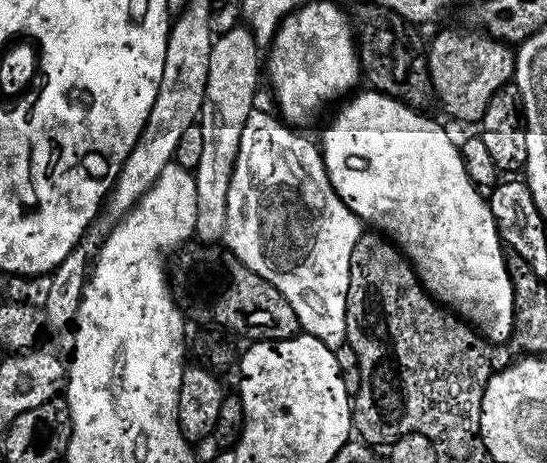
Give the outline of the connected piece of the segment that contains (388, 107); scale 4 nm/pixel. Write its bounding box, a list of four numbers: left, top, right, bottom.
[320,90,514,345]

